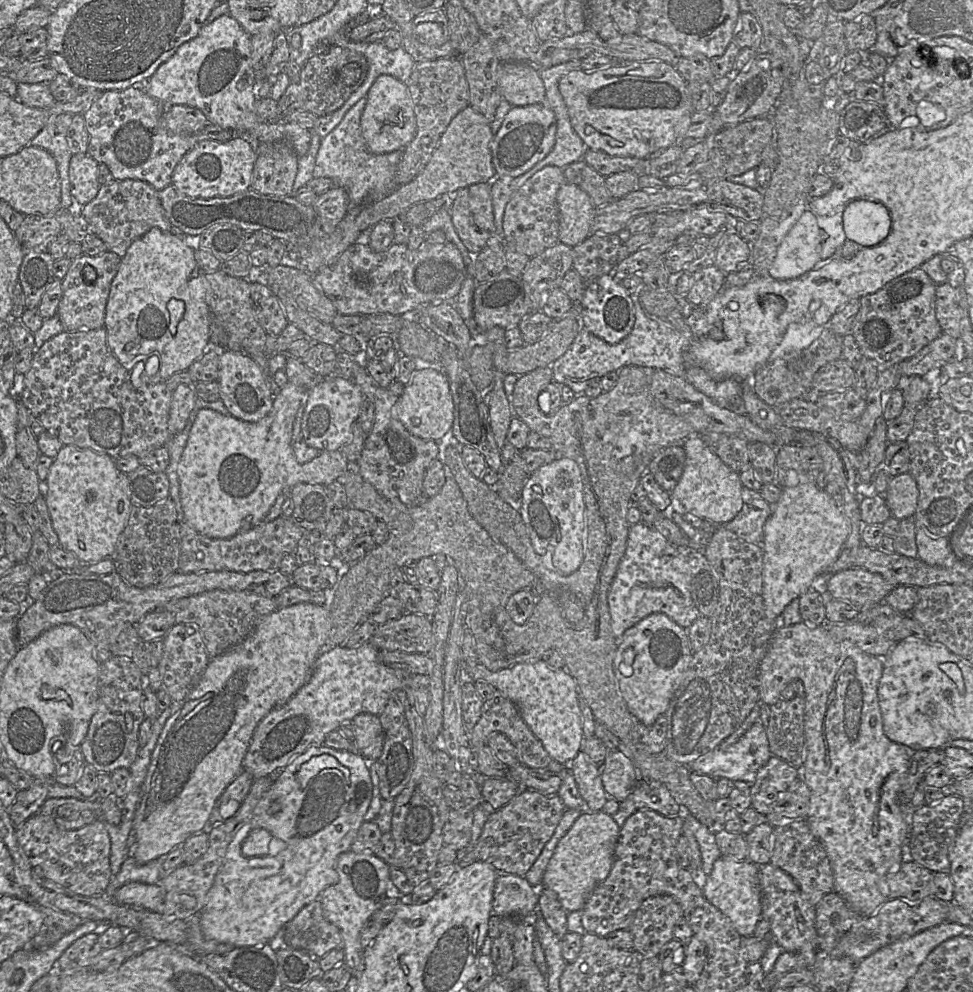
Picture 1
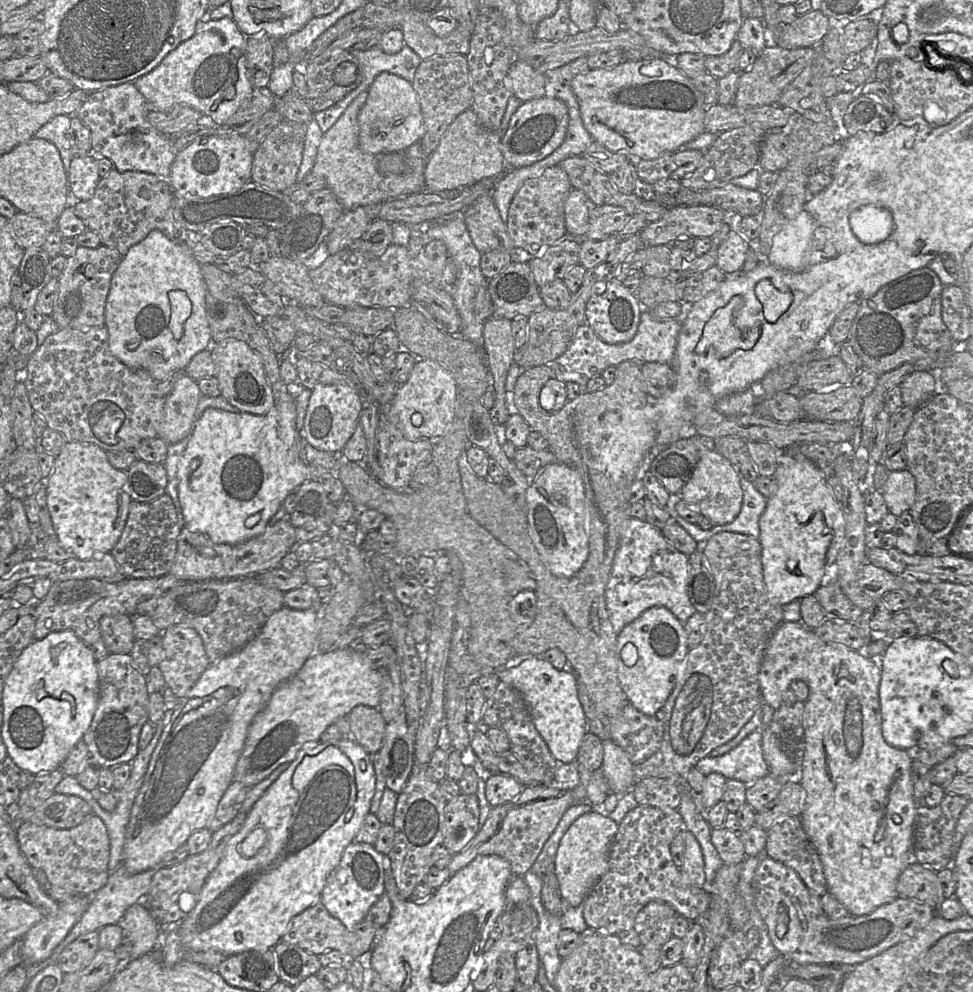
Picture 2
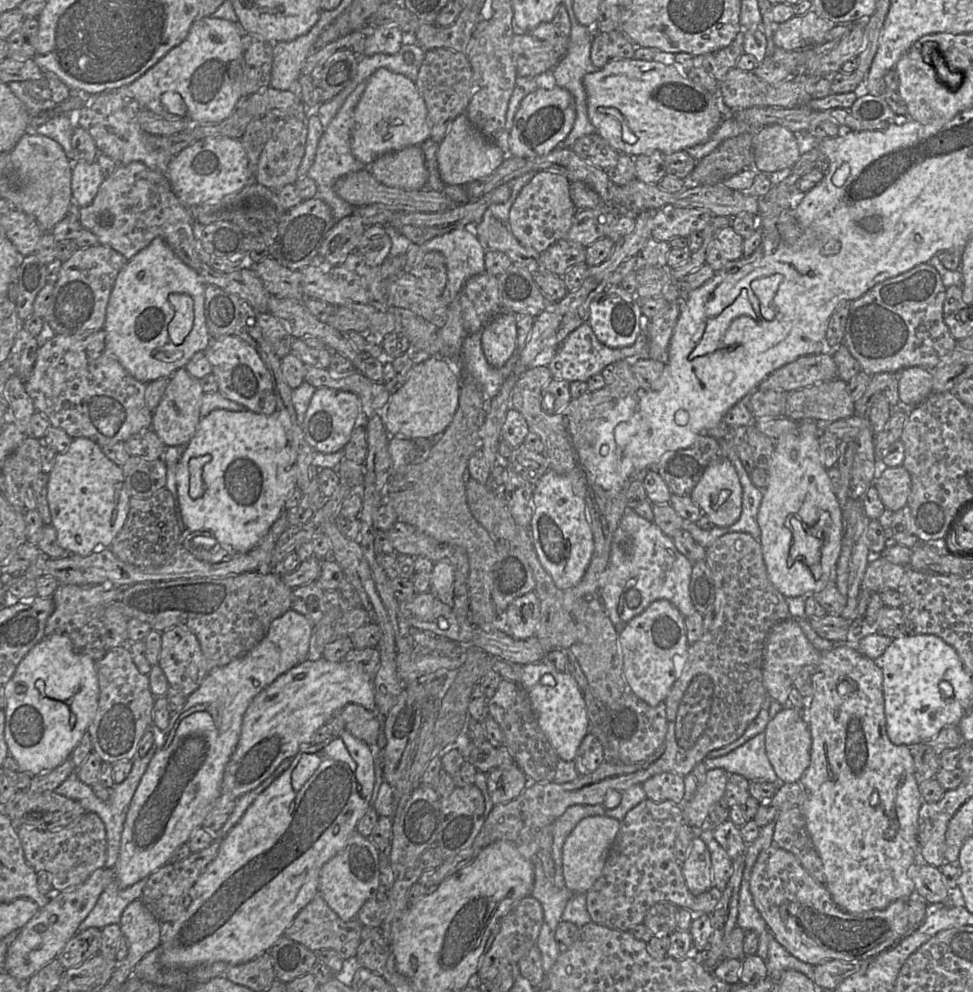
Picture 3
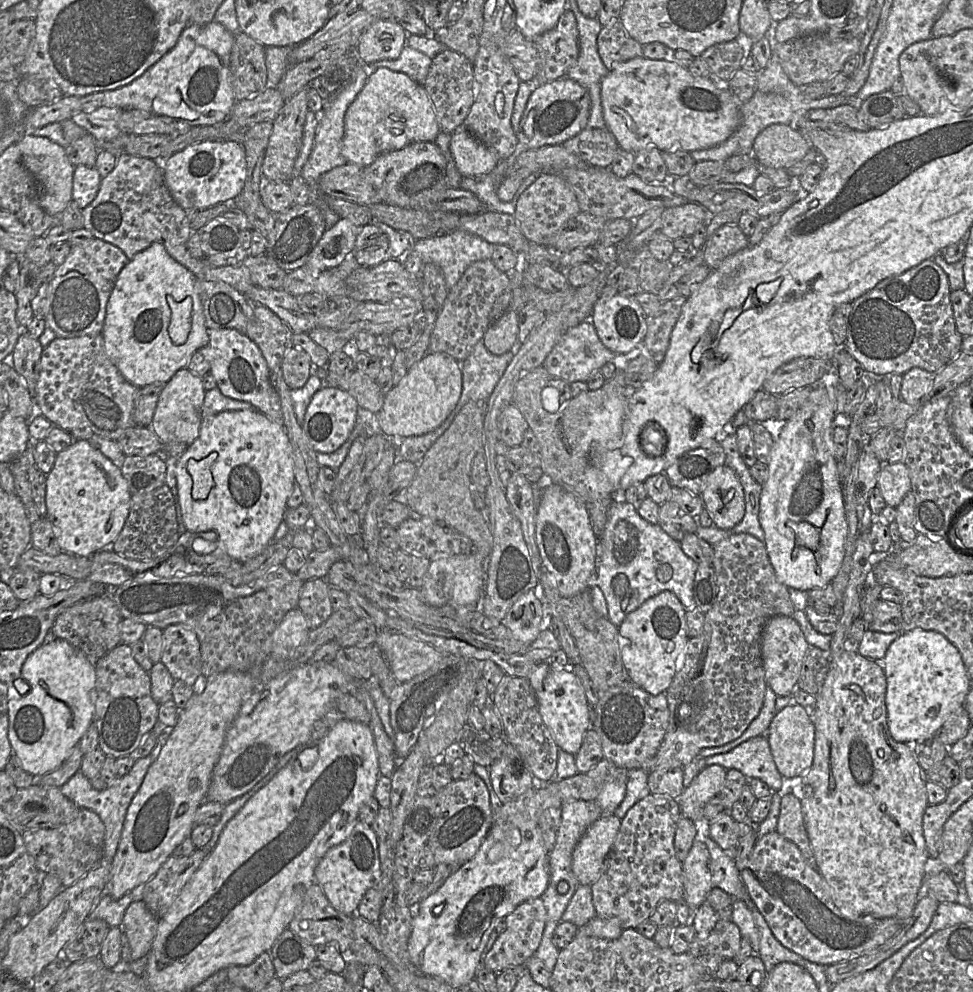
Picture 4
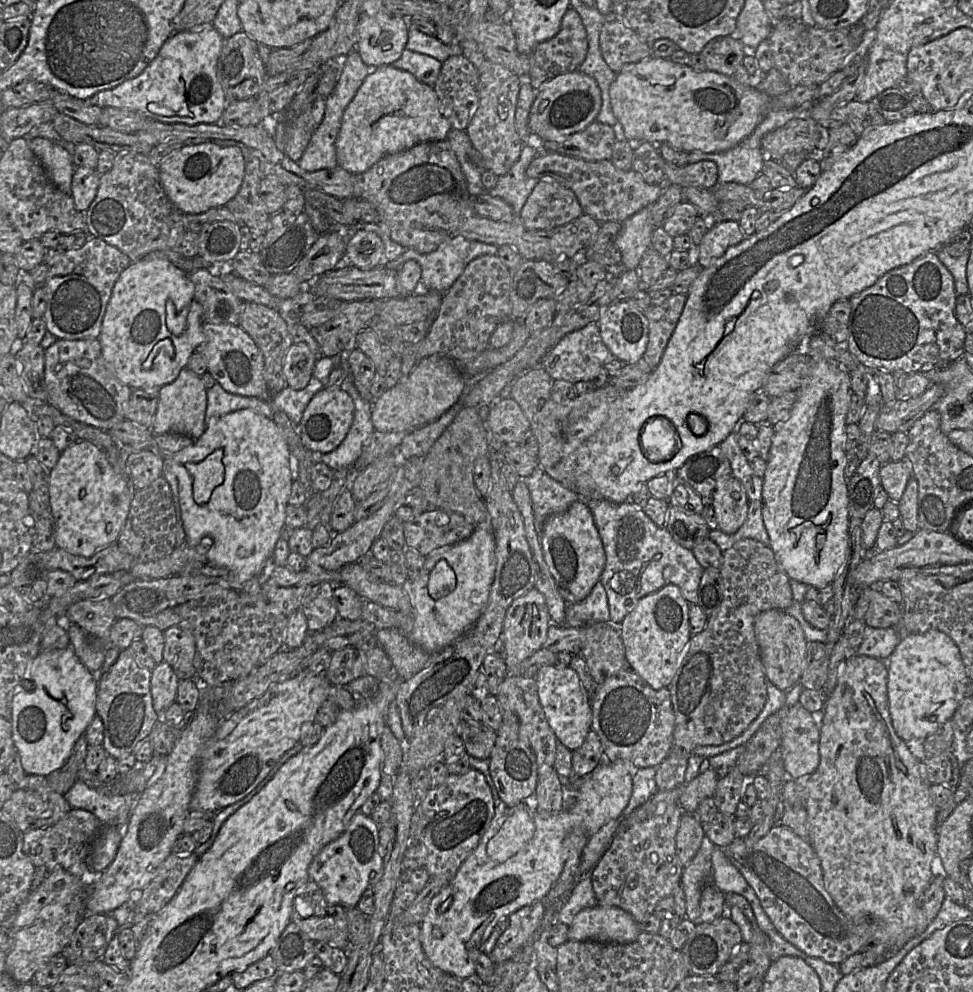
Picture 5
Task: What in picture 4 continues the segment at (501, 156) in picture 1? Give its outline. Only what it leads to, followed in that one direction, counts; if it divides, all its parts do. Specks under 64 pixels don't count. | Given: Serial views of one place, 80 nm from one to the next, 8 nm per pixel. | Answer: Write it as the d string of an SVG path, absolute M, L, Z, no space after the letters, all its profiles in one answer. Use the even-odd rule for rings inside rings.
M563 77L535 88L522 115L518 141L527 149L562 145L586 128L590 110L588 91L574 80Z

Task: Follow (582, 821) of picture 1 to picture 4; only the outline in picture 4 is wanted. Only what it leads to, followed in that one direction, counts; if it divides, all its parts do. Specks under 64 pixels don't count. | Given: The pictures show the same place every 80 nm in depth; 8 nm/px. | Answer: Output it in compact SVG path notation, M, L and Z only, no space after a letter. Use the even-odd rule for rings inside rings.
M604 815L588 827L578 842L572 855L572 871L580 885L591 886L599 879L621 821L614 815Z

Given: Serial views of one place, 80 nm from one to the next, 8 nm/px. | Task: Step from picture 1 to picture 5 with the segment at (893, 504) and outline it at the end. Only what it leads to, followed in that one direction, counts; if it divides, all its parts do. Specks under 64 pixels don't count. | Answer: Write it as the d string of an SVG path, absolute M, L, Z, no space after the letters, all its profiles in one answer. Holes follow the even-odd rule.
M907 459L889 461L880 468L880 486L887 493L889 500L898 503L912 476L912 468Z

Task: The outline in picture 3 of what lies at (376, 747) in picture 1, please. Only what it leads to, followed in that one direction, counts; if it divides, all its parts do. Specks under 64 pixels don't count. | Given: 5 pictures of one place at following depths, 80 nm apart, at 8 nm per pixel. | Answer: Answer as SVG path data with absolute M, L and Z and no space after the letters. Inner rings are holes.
M354 703L347 704L340 713L348 732L368 746L377 746L384 717Z

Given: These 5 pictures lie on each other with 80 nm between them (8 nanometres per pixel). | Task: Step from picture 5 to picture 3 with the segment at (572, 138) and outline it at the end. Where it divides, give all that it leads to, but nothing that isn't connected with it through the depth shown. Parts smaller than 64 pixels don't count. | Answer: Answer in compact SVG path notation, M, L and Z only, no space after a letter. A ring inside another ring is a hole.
M597 133L577 139L570 150L583 160L604 171L614 167L620 156L620 153Z

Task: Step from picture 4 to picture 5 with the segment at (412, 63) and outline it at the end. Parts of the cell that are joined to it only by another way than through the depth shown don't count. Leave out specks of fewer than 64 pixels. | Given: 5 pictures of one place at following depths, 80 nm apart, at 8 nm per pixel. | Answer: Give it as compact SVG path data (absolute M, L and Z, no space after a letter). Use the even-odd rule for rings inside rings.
M405 48L401 57L391 66L407 71L415 76L419 82L433 87L439 76L442 62L426 54L413 52Z

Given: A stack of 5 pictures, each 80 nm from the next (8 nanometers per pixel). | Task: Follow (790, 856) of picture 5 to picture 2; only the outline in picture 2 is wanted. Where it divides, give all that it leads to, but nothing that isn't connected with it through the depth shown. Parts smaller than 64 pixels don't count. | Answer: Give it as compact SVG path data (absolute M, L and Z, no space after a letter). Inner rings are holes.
M765 855L755 871L752 888L755 905L768 928L773 945L790 963L840 965L853 967L880 954L906 937L924 928L934 917L935 907L906 897L897 897L867 915L829 918L823 911L821 897L813 894L797 872L780 861Z

